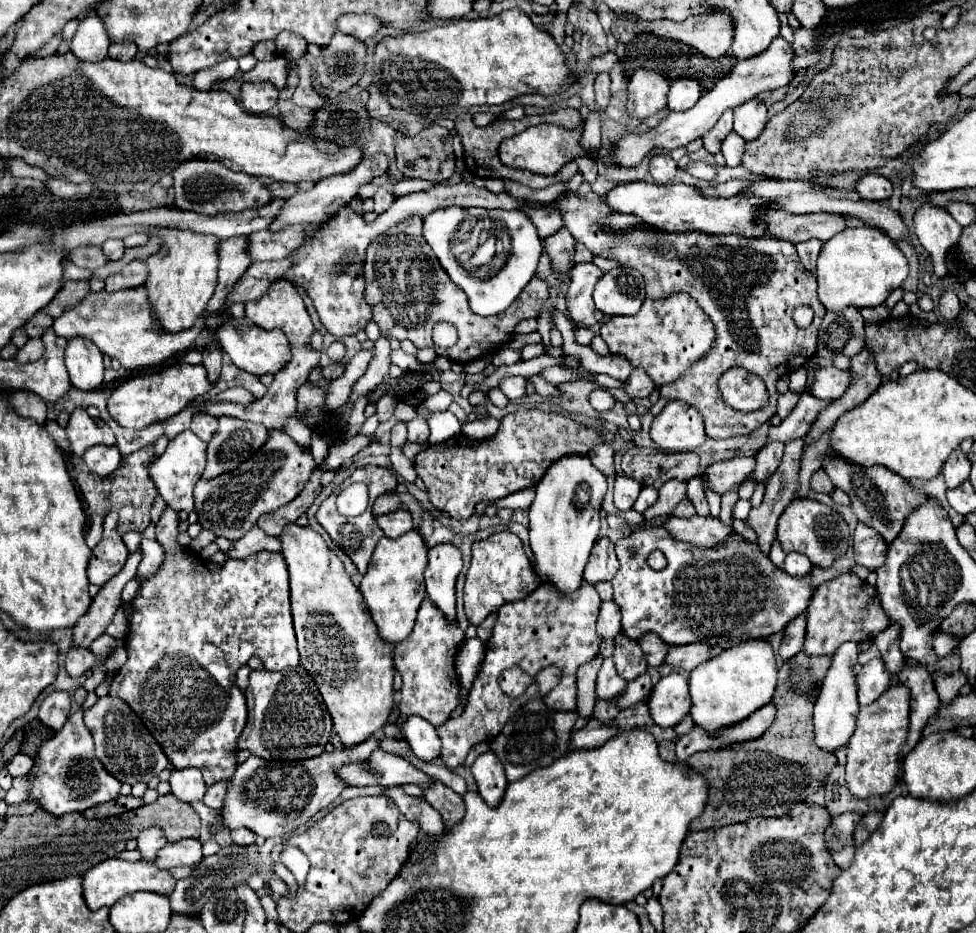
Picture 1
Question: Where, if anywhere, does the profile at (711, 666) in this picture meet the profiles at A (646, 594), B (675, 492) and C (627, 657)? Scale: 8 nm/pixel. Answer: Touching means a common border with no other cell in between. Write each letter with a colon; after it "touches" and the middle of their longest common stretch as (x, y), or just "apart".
A: touches (746, 640)
B: apart
C: apart

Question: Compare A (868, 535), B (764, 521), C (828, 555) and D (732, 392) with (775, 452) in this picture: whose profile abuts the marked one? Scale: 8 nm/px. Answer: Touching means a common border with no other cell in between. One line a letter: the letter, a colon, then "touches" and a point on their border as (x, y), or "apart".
A: apart
B: touches (779, 463)
C: apart
D: apart

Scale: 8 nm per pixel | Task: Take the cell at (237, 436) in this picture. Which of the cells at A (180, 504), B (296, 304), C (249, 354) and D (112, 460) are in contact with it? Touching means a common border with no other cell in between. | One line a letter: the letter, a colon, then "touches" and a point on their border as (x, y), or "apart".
A: touches (206, 461)
B: touches (245, 419)
C: apart
D: apart

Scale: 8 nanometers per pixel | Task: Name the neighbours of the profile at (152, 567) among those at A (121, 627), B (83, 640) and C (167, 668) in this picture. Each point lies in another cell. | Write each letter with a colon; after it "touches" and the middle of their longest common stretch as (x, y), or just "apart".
A: apart
B: touches (139, 562)
C: touches (161, 563)

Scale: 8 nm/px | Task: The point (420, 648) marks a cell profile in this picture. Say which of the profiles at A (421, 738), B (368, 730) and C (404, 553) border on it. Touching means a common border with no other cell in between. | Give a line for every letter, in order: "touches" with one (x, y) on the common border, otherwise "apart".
A: touches (421, 716)
B: touches (392, 658)
C: touches (414, 623)

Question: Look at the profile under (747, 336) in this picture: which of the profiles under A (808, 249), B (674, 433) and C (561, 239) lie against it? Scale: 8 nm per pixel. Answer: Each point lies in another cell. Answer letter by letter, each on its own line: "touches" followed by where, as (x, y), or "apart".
A: touches (801, 261)
B: touches (689, 406)
C: touches (569, 233)

